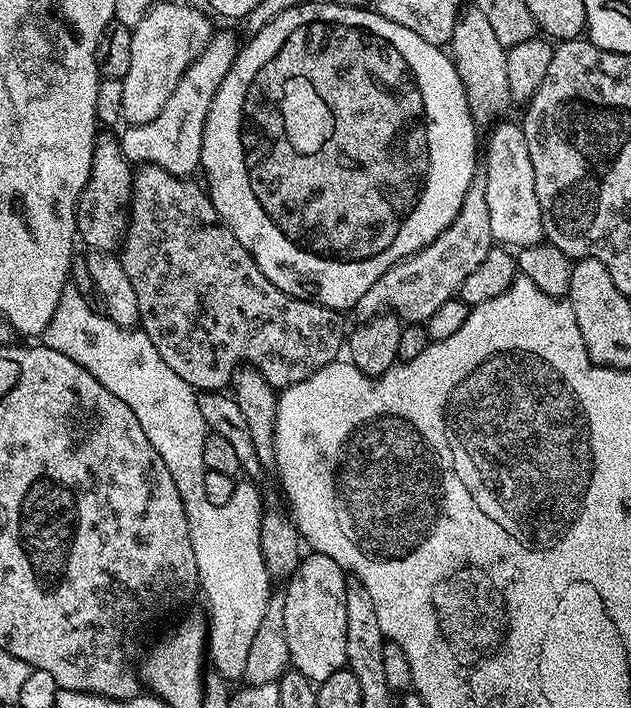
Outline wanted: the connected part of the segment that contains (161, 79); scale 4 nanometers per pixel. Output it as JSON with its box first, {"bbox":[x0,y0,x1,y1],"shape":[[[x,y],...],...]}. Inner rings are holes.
{"bbox":[122,2,214,125],"shape":[[[158,2],[148,11],[146,18],[142,18],[142,22],[138,22],[138,26],[132,29],[130,70],[126,70],[122,77],[122,110],[124,120],[129,125],[158,118],[162,106],[166,106],[166,98],[174,94],[178,78],[182,78],[184,71],[196,61],[198,54],[202,54],[210,42],[214,25],[208,21],[209,13],[204,12],[188,4]]]}

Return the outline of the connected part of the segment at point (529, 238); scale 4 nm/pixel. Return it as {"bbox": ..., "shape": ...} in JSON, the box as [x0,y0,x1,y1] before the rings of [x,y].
{"bbox":[482,118,544,250],"shape":[[[504,118],[491,132],[488,157],[482,160],[486,206],[490,213],[490,234],[497,245],[512,250],[532,247],[544,240],[544,227],[542,206],[538,206],[538,194],[534,191],[534,166],[530,163],[530,150],[526,150],[524,129],[519,123],[511,124],[508,118]]]}

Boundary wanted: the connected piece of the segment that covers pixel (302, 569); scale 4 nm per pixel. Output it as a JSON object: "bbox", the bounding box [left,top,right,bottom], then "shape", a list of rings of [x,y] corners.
{"bbox":[282,552,349,682],"shape":[[[312,552],[301,559],[292,575],[287,577],[288,589],[282,592],[286,614],[286,643],[290,645],[290,665],[310,681],[319,682],[330,678],[330,674],[345,671],[346,658],[346,590],[349,581],[346,573],[334,558]]]}

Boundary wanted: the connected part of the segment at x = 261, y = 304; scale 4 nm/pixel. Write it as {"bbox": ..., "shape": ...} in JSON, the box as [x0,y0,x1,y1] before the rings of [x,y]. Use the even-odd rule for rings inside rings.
{"bbox":[118,164,346,392],"shape":[[[142,164],[135,169],[132,178],[132,202],[128,209],[128,228],[124,232],[124,242],[118,249],[118,255],[122,262],[122,270],[126,270],[130,282],[134,285],[134,295],[138,298],[138,310],[140,311],[139,327],[148,335],[150,342],[154,342],[154,347],[158,354],[162,354],[162,359],[166,361],[166,366],[178,374],[185,382],[190,382],[190,386],[200,392],[214,392],[224,390],[232,383],[232,376],[237,368],[248,365],[257,368],[270,382],[270,386],[277,390],[289,388],[291,384],[302,382],[310,374],[322,370],[322,366],[331,364],[333,360],[341,355],[346,344],[346,327],[339,311],[334,308],[324,308],[320,304],[314,304],[311,300],[300,300],[296,296],[287,296],[254,262],[254,258],[234,238],[232,231],[220,221],[218,210],[214,210],[214,202],[211,195],[203,187],[199,188],[195,184],[195,179],[175,176],[166,170],[162,170],[153,164]]]}

